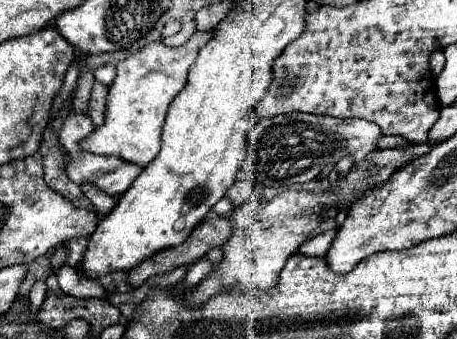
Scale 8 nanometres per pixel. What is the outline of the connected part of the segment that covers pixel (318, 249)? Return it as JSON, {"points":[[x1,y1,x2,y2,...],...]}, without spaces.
{"points":[[336,229,326,231,322,235,316,235,316,237,310,237,304,245,300,245,298,253,306,255,306,257,322,257,322,255,326,255,326,249,330,247,330,241,332,241,334,233,336,233]]}

